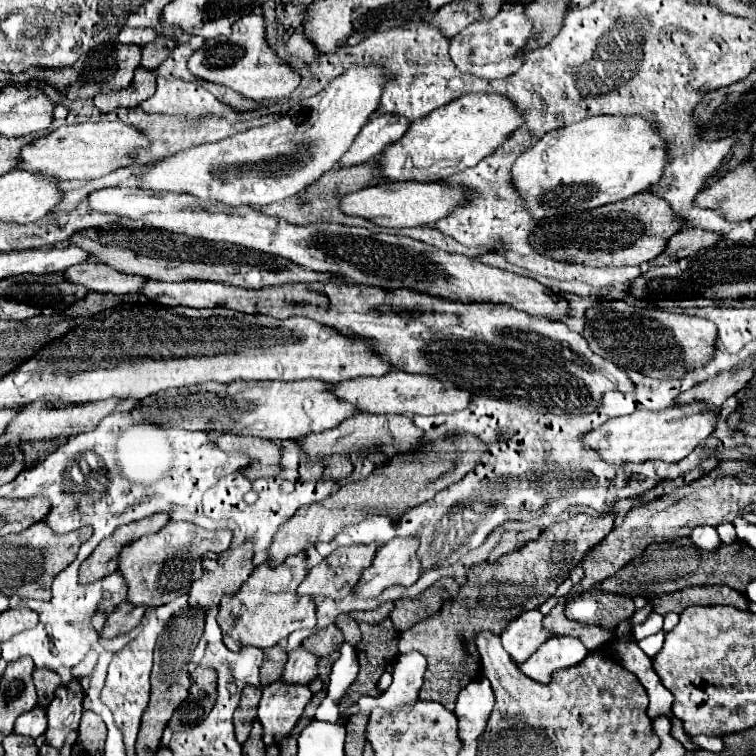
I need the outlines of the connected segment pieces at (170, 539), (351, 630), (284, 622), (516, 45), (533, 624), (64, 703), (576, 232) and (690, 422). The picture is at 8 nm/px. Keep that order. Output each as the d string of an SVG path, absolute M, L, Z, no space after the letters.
M166 525L158 533L140 537L120 553L120 571L128 583L128 601L134 605L164 605L180 597L190 585L202 577L202 561L206 553L222 553L232 543L232 531L206 531L198 525Z
M342 613L342 615L336 619L336 623L338 623L340 631L344 633L346 643L350 643L352 647L358 645L358 641L360 641L360 627L358 627L358 623L356 623L352 617L348 617L346 613Z
M306 553L290 555L280 565L270 565L270 561L264 561L250 573L248 581L234 595L226 595L220 601L216 621L228 649L238 651L246 645L266 649L278 645L296 629L316 627L316 597L298 597L296 591L308 573L306 561Z
M500 11L494 19L476 21L462 33L458 33L450 43L450 57L460 71L472 73L486 79L502 79L516 73L522 67L518 53L532 35L532 21L526 15Z
M526 611L520 617L512 619L510 625L502 631L502 645L516 663L526 661L544 641L554 637L552 631L542 627L542 613Z
M72 679L68 685L60 685L56 689L56 697L50 703L46 715L48 715L48 729L46 729L46 741L52 747L62 747L64 739L70 731L78 729L80 717L82 717L82 699L86 691L82 687L80 679Z
M638 193L630 199L590 211L542 219L530 235L530 243L542 255L556 257L560 261L576 261L594 267L642 265L656 259L682 225L684 219L676 215L662 197L654 193Z
M694 401L690 405L670 405L660 411L636 411L624 417L616 417L606 421L602 427L584 435L584 441L594 447L602 459L622 465L628 461L648 461L662 459L666 463L676 463L690 455L696 445L706 439L716 429L720 409L710 409L702 401Z

